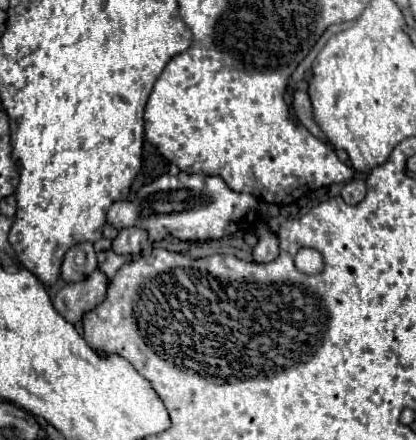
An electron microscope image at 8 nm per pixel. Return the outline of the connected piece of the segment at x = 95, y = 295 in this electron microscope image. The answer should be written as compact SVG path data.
M99 270L93 272L83 282L65 284L57 296L53 298L53 308L71 324L83 320L87 312L91 312L97 304L103 302L107 294L107 276Z

